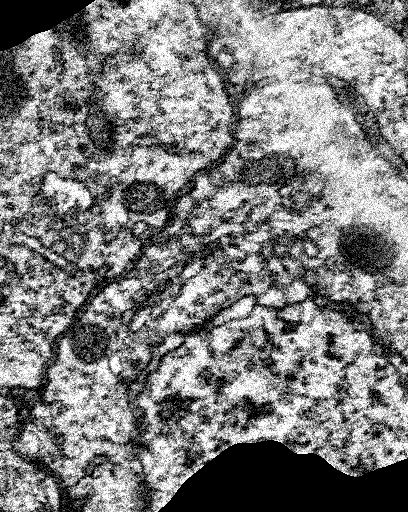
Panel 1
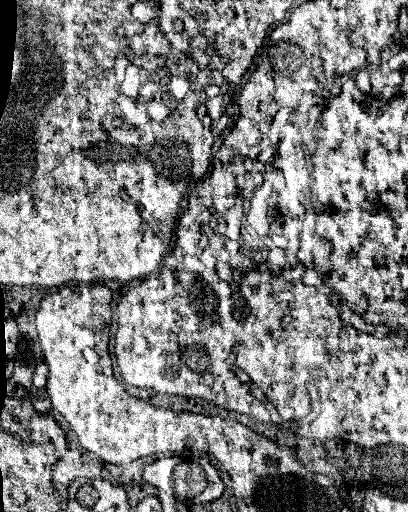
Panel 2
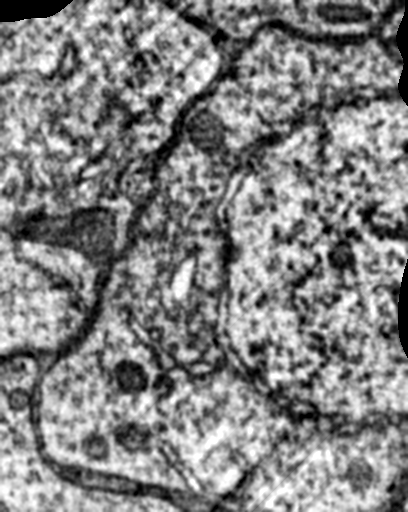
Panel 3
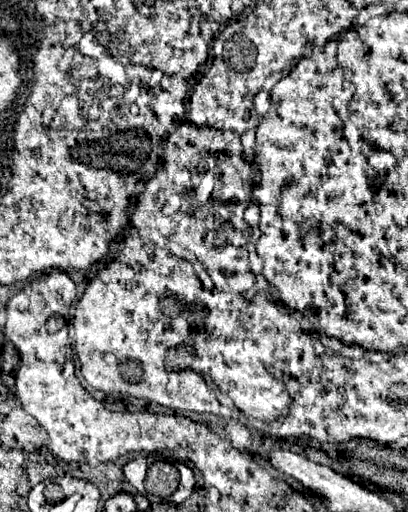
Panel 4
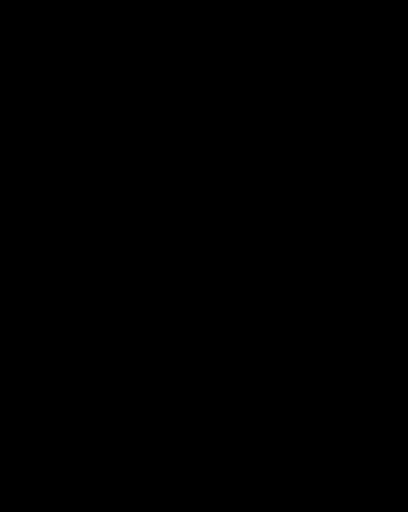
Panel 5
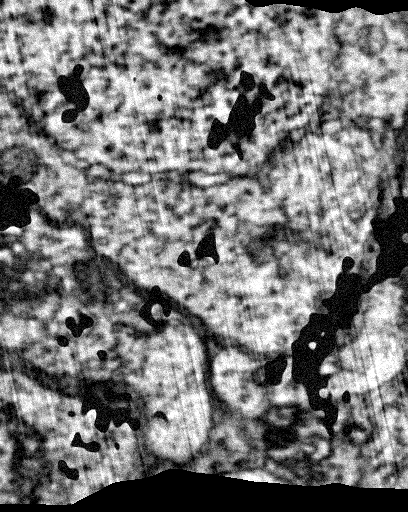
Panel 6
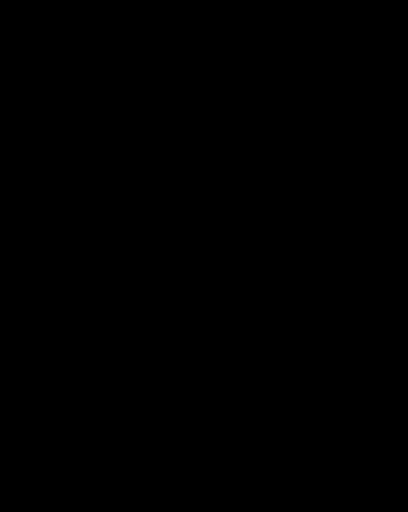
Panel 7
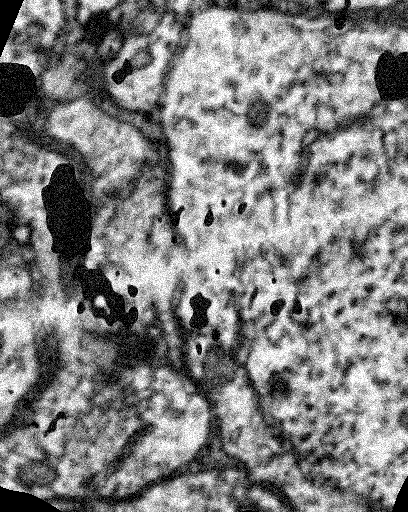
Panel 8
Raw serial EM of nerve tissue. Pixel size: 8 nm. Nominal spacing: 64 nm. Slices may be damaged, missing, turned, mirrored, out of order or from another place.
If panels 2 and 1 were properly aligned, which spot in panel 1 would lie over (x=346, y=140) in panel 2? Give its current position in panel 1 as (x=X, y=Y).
(x=189, y=365)

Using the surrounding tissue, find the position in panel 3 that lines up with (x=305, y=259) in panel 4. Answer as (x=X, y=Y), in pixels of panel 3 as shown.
(x=269, y=339)

